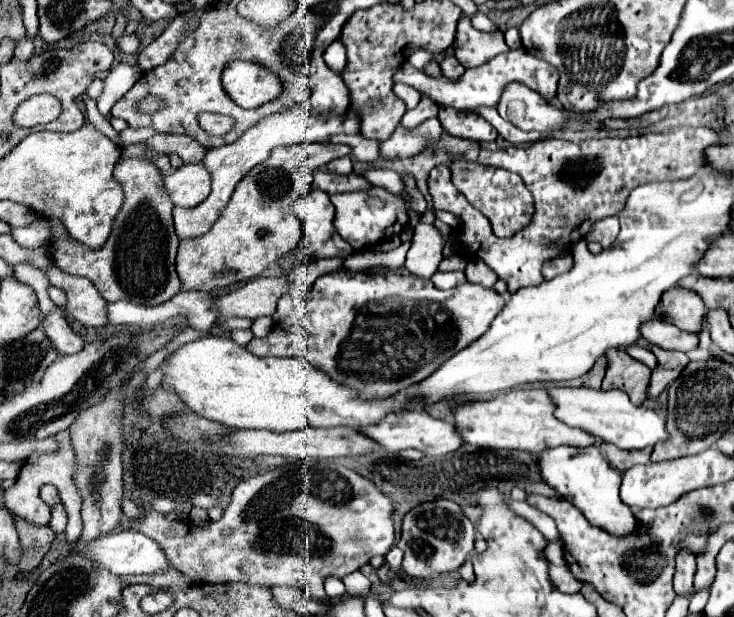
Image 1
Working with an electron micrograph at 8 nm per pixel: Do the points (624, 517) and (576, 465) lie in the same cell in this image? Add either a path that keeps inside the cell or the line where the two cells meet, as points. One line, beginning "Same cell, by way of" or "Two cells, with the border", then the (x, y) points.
Same cell, by way of (616, 519)

